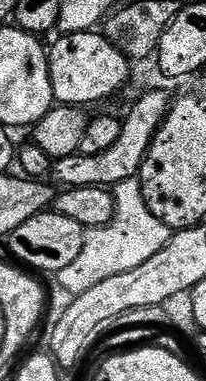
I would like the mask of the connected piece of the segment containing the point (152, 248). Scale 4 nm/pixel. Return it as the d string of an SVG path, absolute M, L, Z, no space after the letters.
M139 178L127 179L112 189L113 215L103 227L87 228L84 232L82 252L78 257L56 273L59 285L69 294L78 296L96 284L118 275L138 269L142 261L150 261L158 249L162 249L172 238L174 232L167 227L150 209L144 200Z

